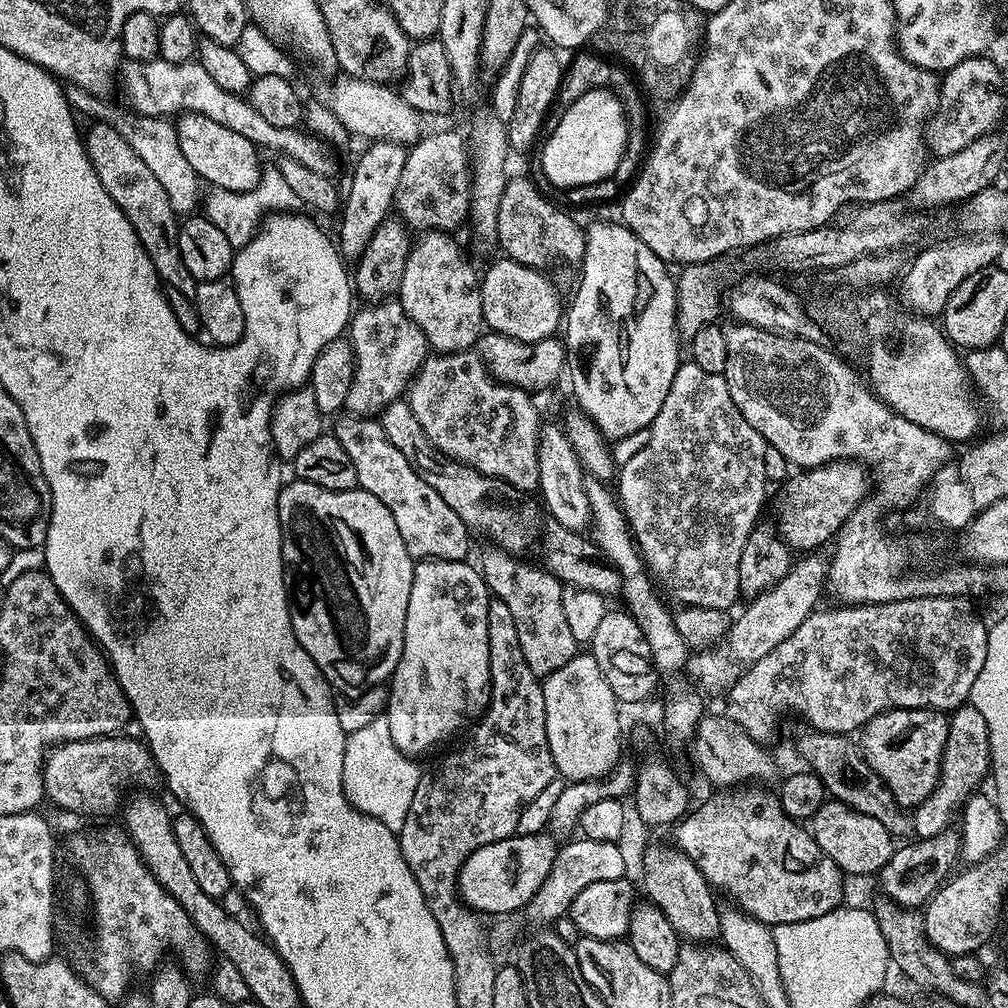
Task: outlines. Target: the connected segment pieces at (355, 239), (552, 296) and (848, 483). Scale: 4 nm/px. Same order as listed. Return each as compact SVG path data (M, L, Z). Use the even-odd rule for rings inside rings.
M377 140L367 145L368 149L356 160L356 169L352 172L352 181L348 184L348 197L343 197L342 211L340 216L340 240L338 236L338 247L345 261L355 262L359 260L362 250L366 250L366 242L374 238L374 230L386 219L389 219L396 203L396 191L398 181L402 179L402 169L406 167L408 148L402 144L395 144L390 140Z
M499 258L482 272L480 280L480 301L482 302L482 314L484 324L493 332L501 332L510 338L518 338L522 342L538 342L557 335L556 327L562 324L562 304L560 308L560 296L556 288L543 276L544 272L535 267L528 267L518 262Z
M832 460L828 464L823 464L821 468L806 468L795 474L789 475L783 481L784 489L781 490L780 497L776 500L774 528L789 548L800 554L812 554L820 550L818 548L822 547L828 539L829 543L839 533L842 525L851 516L856 515L858 509L865 503L870 492L870 476L864 465L855 460Z

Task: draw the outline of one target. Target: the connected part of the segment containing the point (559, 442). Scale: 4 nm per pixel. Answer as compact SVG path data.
M545 423L540 430L538 442L538 493L544 499L548 512L555 523L566 526L566 530L583 533L592 523L590 501L584 481L586 473L579 462L578 454L571 448L563 427L559 423Z

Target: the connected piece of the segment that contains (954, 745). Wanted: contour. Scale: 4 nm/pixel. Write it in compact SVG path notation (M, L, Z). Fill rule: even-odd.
M965 702L948 716L948 737L946 738L946 746L942 750L940 777L931 794L911 813L911 831L921 840L929 840L930 838L934 838L934 834L938 834L942 830L949 828L953 823L952 815L955 812L957 815L963 809L964 801L979 789L976 787L983 780L986 780L991 767L992 747L988 741L986 718L982 718L982 714L978 714L978 710L973 708L971 703Z

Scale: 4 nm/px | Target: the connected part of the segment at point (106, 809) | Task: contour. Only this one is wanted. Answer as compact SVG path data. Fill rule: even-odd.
M128 734L71 740L56 745L44 758L45 797L80 816L108 816L116 807L116 811L121 807L129 790L152 790L156 780L158 784L158 769L152 751L143 739L131 740Z

